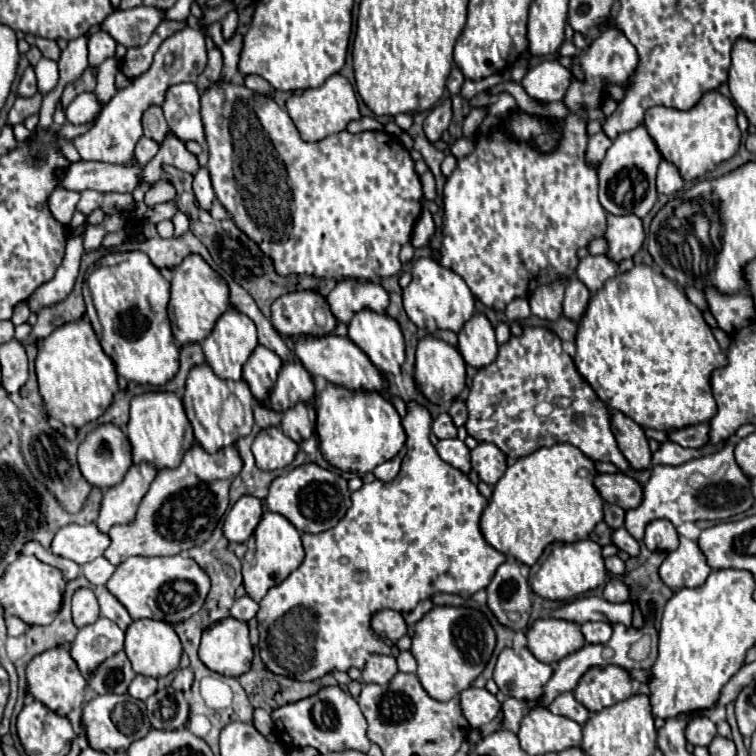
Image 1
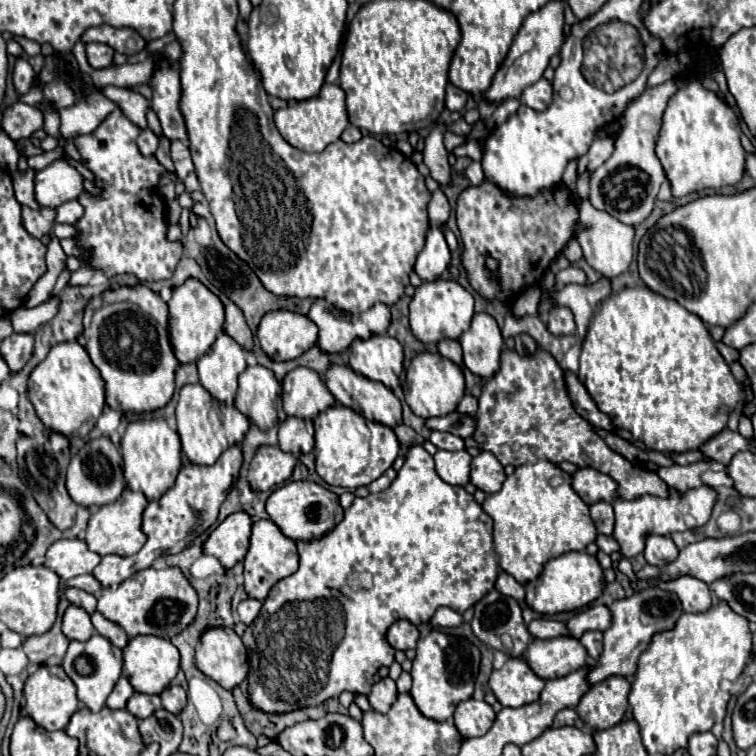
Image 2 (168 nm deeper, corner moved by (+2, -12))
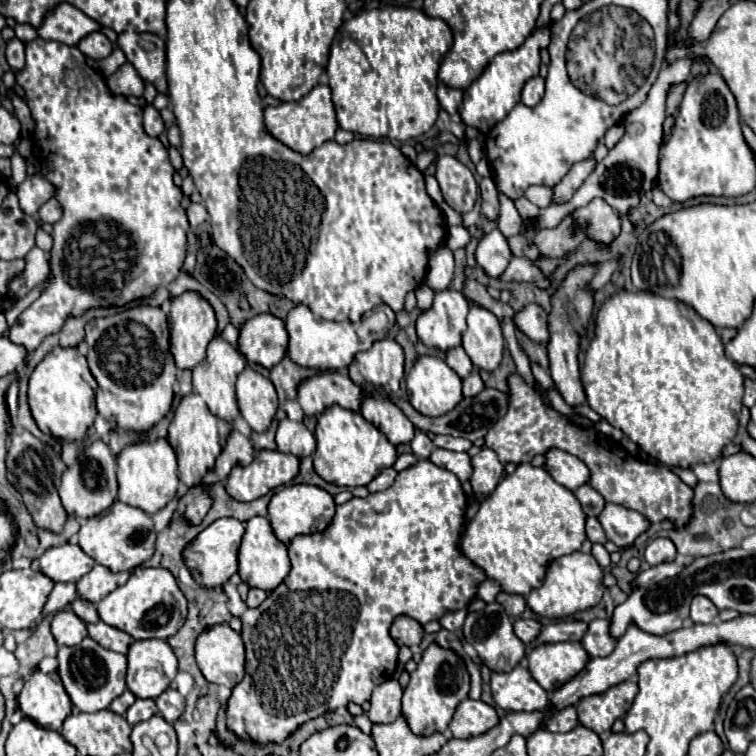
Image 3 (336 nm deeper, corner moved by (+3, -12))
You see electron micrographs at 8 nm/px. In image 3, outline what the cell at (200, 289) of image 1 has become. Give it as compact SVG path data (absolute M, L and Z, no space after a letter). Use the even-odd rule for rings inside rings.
M188 290L188 292L172 298L168 324L170 324L170 352L176 360L176 366L192 370L198 362L204 360L206 346L218 332L218 322L216 322L214 308L208 304L208 300L204 300L204 296L200 296L198 292Z

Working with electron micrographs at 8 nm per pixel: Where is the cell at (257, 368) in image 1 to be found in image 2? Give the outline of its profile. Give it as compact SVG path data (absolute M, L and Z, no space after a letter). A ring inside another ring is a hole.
M251 364L239 376L235 406L261 430L269 430L277 422L277 396L281 386L273 372L259 364Z

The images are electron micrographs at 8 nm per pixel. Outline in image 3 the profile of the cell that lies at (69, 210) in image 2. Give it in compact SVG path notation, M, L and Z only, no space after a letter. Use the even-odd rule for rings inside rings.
M56 198L48 200L40 210L38 210L38 216L48 222L48 224L56 224L56 220L60 220L60 202Z

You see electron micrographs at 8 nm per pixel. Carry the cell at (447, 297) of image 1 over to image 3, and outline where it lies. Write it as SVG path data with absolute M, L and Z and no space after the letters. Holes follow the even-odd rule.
M446 288L434 294L434 302L416 320L418 338L438 350L450 350L460 344L466 330L466 314L470 306L462 292Z

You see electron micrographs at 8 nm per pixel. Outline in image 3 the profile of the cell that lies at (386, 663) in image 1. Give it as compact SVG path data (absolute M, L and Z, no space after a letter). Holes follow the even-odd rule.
M390 678L374 688L374 694L370 698L372 706L368 710L368 718L376 724L392 722L400 714L400 702L402 702L402 688L398 680Z

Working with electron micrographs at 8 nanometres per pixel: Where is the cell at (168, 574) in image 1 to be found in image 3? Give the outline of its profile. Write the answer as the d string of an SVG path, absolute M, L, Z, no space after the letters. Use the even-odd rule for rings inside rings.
M138 566L124 586L118 586L96 606L102 622L118 630L124 630L136 640L138 638L166 640L182 628L188 614L188 600L178 588L178 582L172 576L172 572L166 568L144 568L144 566Z

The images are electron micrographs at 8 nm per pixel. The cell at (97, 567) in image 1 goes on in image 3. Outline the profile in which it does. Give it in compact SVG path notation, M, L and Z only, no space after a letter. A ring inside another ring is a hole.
M56 582L54 590L50 592L48 602L44 606L44 616L50 614L50 612L62 610L66 604L70 604L76 598L78 598L78 592L76 592L76 584L74 582Z

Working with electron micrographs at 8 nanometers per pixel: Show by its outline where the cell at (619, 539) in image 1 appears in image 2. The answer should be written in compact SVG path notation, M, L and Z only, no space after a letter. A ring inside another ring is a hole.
M597 534L597 540L595 544L599 546L599 550L603 550L605 554L611 554L611 552L617 552L619 550L619 544L613 536L605 536L605 534Z

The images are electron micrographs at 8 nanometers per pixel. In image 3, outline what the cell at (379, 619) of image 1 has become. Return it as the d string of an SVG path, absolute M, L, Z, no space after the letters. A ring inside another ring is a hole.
M398 616L392 622L390 636L392 636L392 640L396 640L398 646L418 646L424 636L424 630L416 620L412 620L408 616Z

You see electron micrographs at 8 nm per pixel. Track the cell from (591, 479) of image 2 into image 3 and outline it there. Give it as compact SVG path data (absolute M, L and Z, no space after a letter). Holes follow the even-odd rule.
M550 450L546 454L544 468L552 474L552 478L558 484L566 486L572 492L576 492L582 484L586 484L590 480L588 466L580 458L568 454L568 452L562 452L562 450Z

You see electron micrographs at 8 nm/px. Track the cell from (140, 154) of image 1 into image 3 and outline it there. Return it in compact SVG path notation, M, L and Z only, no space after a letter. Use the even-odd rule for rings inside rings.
M148 104L144 110L144 132L148 136L156 136L156 138L164 132L164 122L152 104Z

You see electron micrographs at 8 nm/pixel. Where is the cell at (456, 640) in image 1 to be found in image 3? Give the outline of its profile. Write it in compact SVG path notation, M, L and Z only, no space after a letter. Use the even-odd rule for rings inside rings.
M430 644L422 660L418 662L418 668L410 674L410 682L404 690L402 700L402 714L408 720L408 726L416 734L432 734L432 732L444 732L452 720L452 714L456 706L468 698L470 692L470 676L464 668L464 660L448 648L442 648L438 644Z

